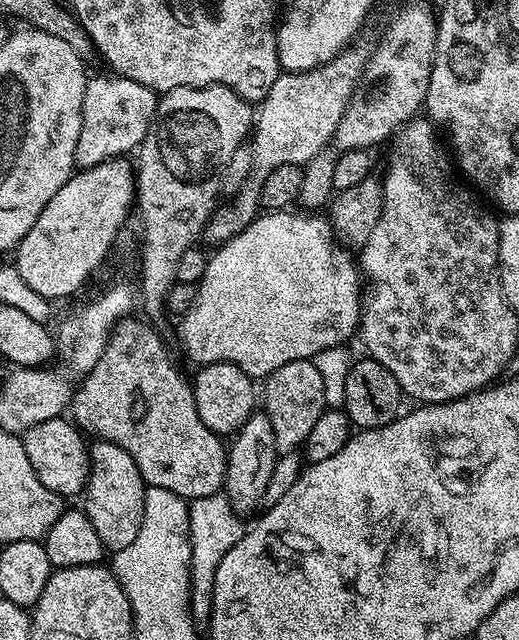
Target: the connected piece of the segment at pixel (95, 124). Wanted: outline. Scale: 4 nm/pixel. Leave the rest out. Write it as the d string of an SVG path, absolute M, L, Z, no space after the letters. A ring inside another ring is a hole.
M92 75L85 86L81 106L81 134L77 138L75 151L75 166L79 170L134 153L143 143L151 119L155 117L157 93L152 88L141 86L141 82L133 82L124 76L106 75Z

